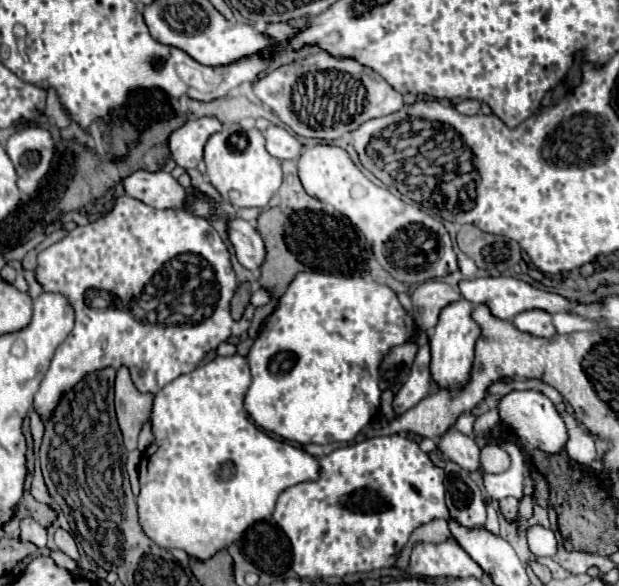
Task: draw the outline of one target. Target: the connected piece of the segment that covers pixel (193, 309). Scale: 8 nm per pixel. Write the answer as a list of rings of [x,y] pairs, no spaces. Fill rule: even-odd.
[[[126,195],[116,199],[114,209],[106,217],[86,227],[76,227],[62,241],[40,251],[36,279],[44,291],[64,293],[76,311],[76,325],[56,349],[50,369],[34,395],[32,409],[42,421],[48,421],[56,399],[68,387],[104,367],[128,367],[136,389],[156,395],[172,379],[196,369],[208,351],[232,335],[236,323],[230,317],[230,299],[236,293],[238,279],[230,263],[230,251],[214,227],[188,211],[160,211]],[[106,295],[118,301],[106,301]]]

